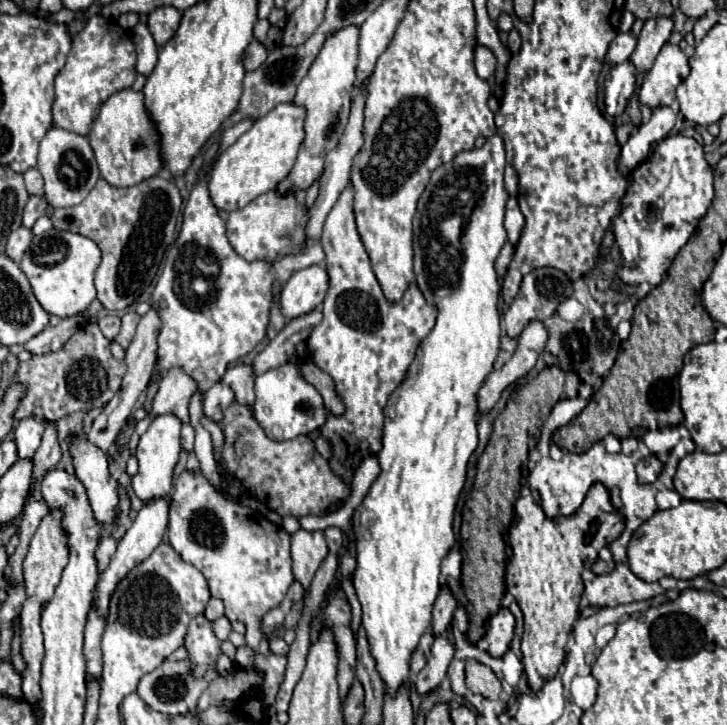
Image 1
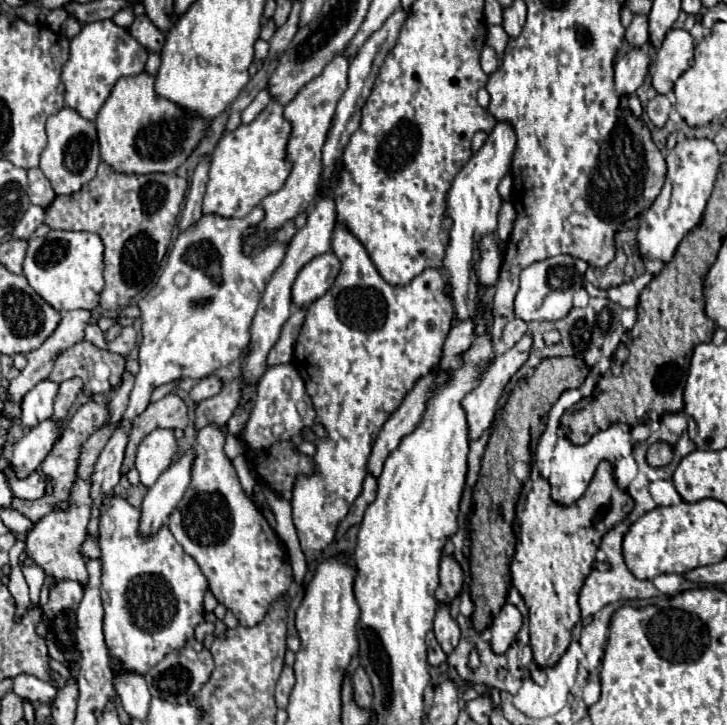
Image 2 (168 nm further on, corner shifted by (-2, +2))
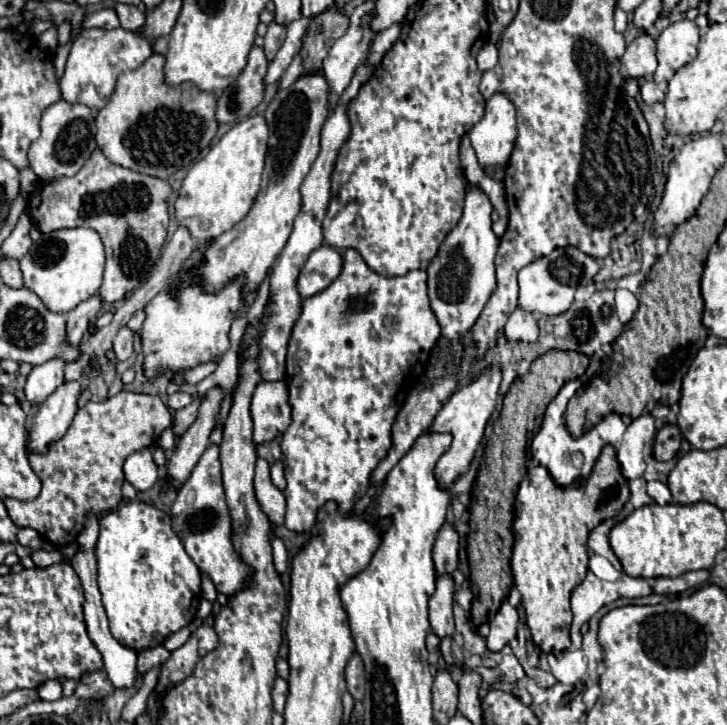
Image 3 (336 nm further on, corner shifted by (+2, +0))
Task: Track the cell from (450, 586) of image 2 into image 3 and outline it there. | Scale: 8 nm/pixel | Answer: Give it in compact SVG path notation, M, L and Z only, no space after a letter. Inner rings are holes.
M444 524L438 532L432 560L438 576L454 574L454 570L458 568L458 534L450 524Z

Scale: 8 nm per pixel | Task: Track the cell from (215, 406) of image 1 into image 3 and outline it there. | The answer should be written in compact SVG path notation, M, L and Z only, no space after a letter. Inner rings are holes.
M210 444L206 448L206 452L198 460L196 468L192 470L190 478L178 490L178 498L174 500L170 512L172 512L172 528L174 528L176 536L180 538L186 554L194 560L194 564L200 568L200 572L206 574L214 582L214 586L220 594L230 598L250 586L254 570L242 560L240 552L232 544L234 528L232 528L228 504L224 500L222 472L220 472L216 444Z

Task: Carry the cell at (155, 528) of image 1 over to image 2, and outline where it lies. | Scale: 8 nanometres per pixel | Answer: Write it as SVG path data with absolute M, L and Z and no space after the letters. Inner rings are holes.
M194 450L182 454L176 462L170 464L166 472L156 480L142 504L142 518L140 518L140 532L144 536L154 534L160 526L166 524L168 516L184 496L190 484L190 468L194 462Z

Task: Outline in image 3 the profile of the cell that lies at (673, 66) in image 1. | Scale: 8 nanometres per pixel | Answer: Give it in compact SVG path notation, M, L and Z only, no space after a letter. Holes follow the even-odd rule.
M682 18L670 24L656 40L656 58L658 68L654 72L654 82L664 86L670 78L696 58L698 28L688 18Z

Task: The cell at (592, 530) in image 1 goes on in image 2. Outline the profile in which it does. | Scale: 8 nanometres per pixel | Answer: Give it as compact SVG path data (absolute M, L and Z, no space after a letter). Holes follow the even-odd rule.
M602 460L598 464L598 470L588 486L588 490L582 494L582 498L570 506L556 504L548 494L548 482L538 476L534 480L524 482L520 500L516 504L516 522L514 522L514 534L516 534L516 554L510 564L512 574L512 586L522 594L528 612L530 612L530 646L534 652L534 660L540 668L556 666L556 662L562 658L566 648L572 642L572 628L580 620L580 608L578 608L578 592L586 580L586 576L594 568L594 556L598 550L598 544L602 536L614 528L620 520L628 516L632 510L632 496L618 488L614 480L614 470L608 460Z

